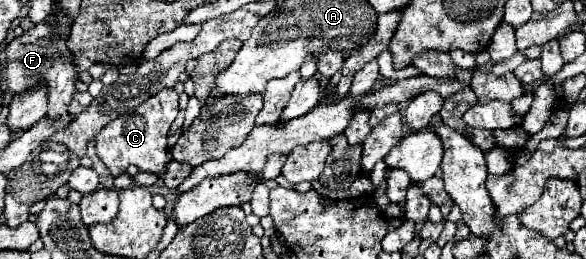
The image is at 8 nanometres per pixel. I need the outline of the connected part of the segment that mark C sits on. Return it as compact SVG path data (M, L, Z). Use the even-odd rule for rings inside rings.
M165 88L157 92L157 96L151 96L143 104L139 104L133 114L119 116L117 120L109 122L103 130L97 132L97 154L105 162L105 166L111 170L113 176L119 176L127 170L129 164L139 166L143 172L151 174L163 174L167 166L167 132L173 120L177 118L179 102L177 92L173 88Z

